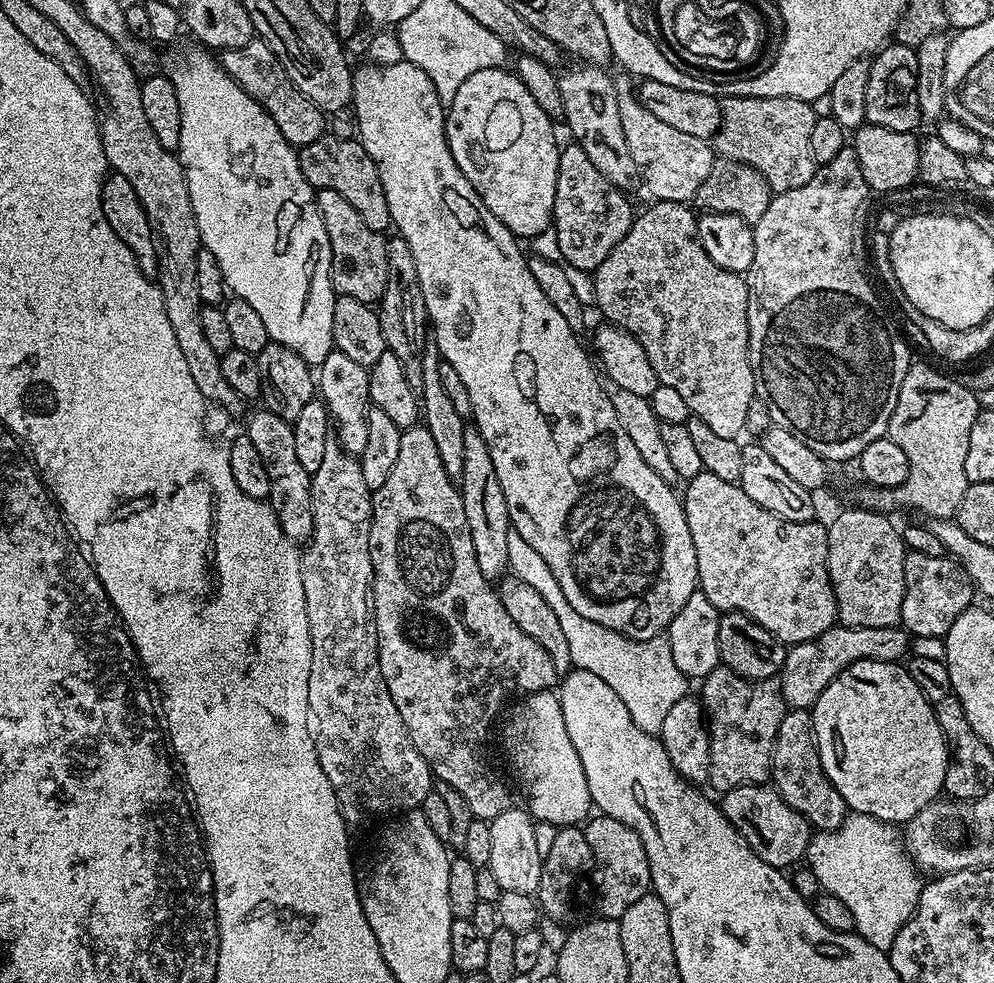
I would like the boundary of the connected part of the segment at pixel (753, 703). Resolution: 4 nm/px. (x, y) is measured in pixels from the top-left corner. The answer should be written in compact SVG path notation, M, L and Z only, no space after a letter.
M721 666L710 670L702 684L712 763L708 784L723 794L738 786L765 783L772 775L772 751L786 711L779 679L747 680Z

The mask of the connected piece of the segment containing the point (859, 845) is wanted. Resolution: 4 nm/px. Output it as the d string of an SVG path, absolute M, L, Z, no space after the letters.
M852 812L840 828L813 835L808 843L806 864L818 878L821 889L838 898L854 914L854 931L870 946L891 948L898 930L906 926L920 905L922 876L908 855L901 829L895 824Z

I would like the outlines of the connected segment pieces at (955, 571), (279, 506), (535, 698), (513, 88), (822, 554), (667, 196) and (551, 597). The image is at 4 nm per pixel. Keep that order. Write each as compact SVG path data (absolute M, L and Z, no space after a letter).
M908 552L904 558L904 597L900 624L913 637L936 636L942 638L954 626L954 618L973 607L974 585L956 563L947 555L933 558L927 554Z
M260 406L252 417L249 415L246 434L250 442L262 457L262 466L266 466L266 474L270 477L270 494L268 500L274 514L282 526L282 530L294 542L307 541L312 534L312 477L298 462L298 454L294 454L294 434L289 421L278 418L278 414L269 408Z
M552 690L530 692L517 699L511 708L512 713L504 724L504 748L524 787L524 796L528 799L527 812L541 824L576 826L587 821L594 808L590 786L586 786L582 758L578 758L574 742L570 742L559 695Z
M501 66L478 70L478 74L470 74L470 78L462 82L458 94L454 94L454 102L446 106L444 133L458 170L466 174L470 186L474 186L490 214L507 226L513 236L531 238L549 231L552 222L561 145L556 144L556 136L552 133L554 120L538 106L515 71L506 69Z
M705 471L683 487L686 526L690 528L690 538L694 538L694 554L698 558L698 588L721 614L745 612L786 646L818 638L818 634L834 627L837 623L836 595L828 581L828 530L823 523L819 524L819 519L790 522L778 518L778 514L762 510L750 494L740 489L739 483L726 482Z
M617 75L615 81L622 134L626 134L626 146L630 146L630 158L634 158L639 179L644 179L649 194L656 200L691 201L712 169L713 145L708 140L694 138L694 134L674 130L674 126L662 122L662 118L654 118L654 114L642 106L639 95L634 91L634 84L631 84L633 81L627 75Z
M511 531L506 545L508 567L511 575L517 576L526 586L532 586L549 604L550 610L558 617L558 626L566 633L566 642L570 645L570 658L575 667L590 670L590 674L598 674L622 702L626 702L626 710L630 710L630 718L642 730L659 733L662 722L666 722L666 714L674 702L689 695L689 677L674 666L674 654L670 654L670 642L667 635L661 634L649 640L631 640L606 626L598 626L598 622L590 622L590 618L582 618L570 602L566 602L566 594L562 594L562 586L558 586L558 578L550 574L550 566L542 562L542 558L522 538L522 534Z

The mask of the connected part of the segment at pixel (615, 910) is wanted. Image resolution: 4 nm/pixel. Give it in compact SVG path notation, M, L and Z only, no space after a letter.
M593 815L583 825L586 842L590 842L592 859L595 867L600 867L600 912L605 920L619 920L638 898L649 895L652 887L650 862L646 858L646 846L642 846L642 838L626 822L618 822L618 818Z

